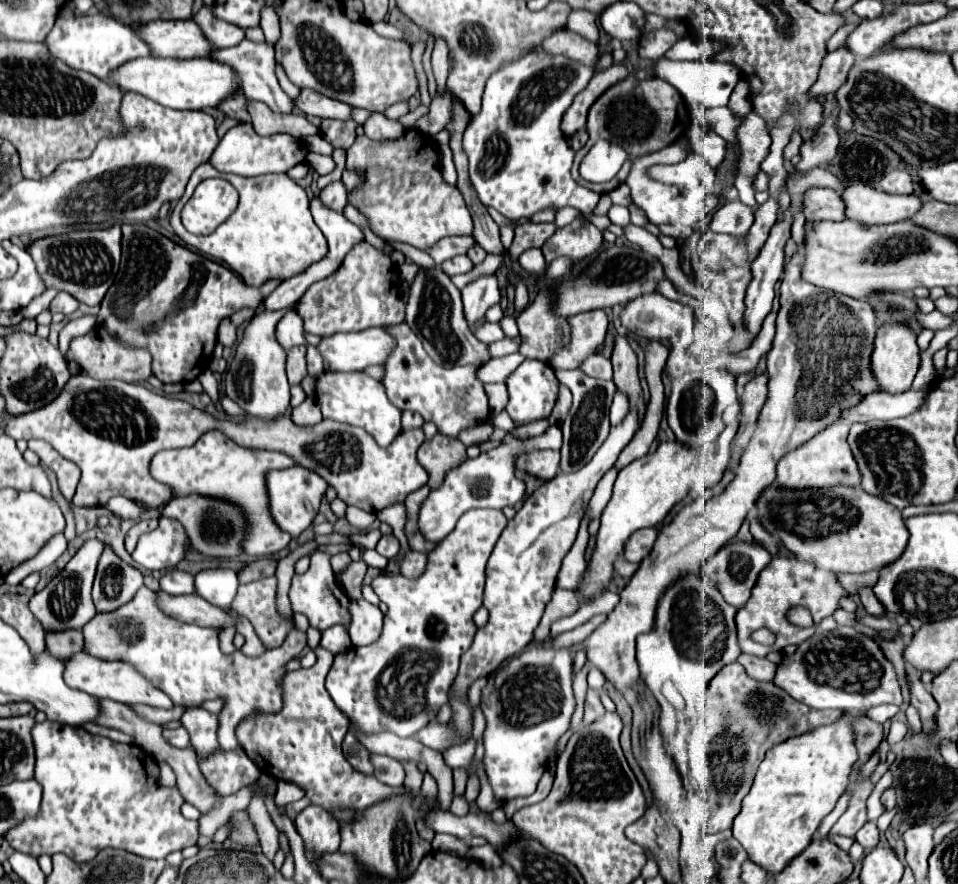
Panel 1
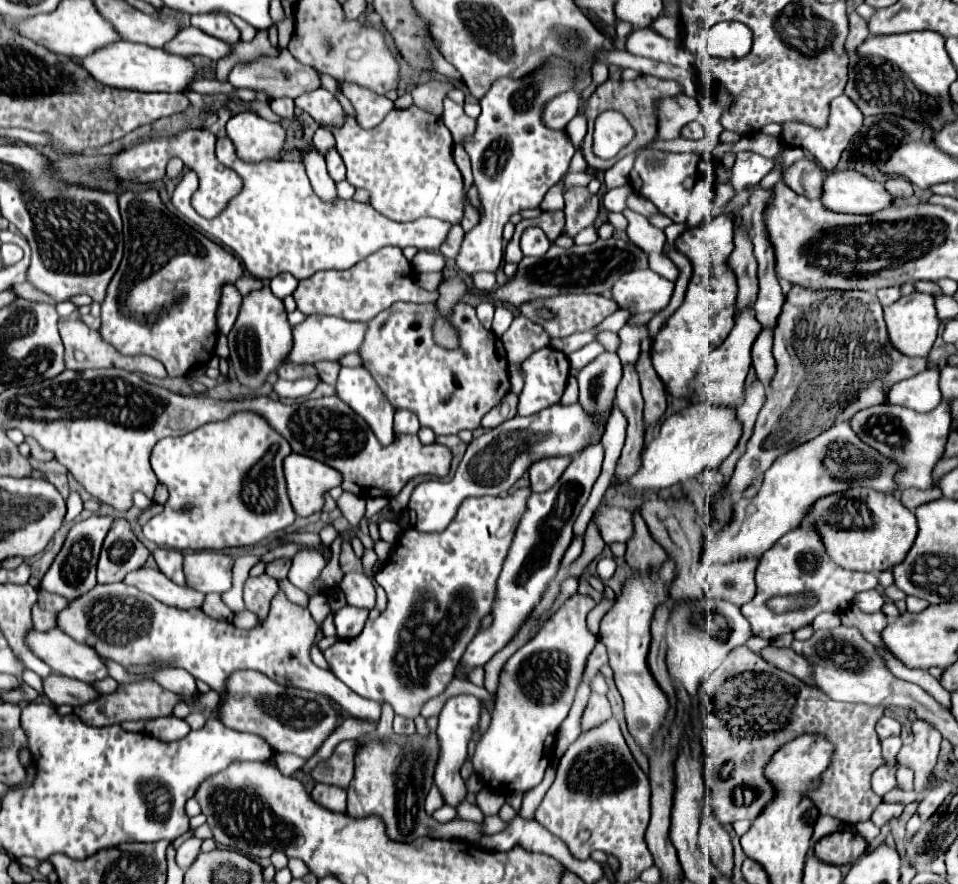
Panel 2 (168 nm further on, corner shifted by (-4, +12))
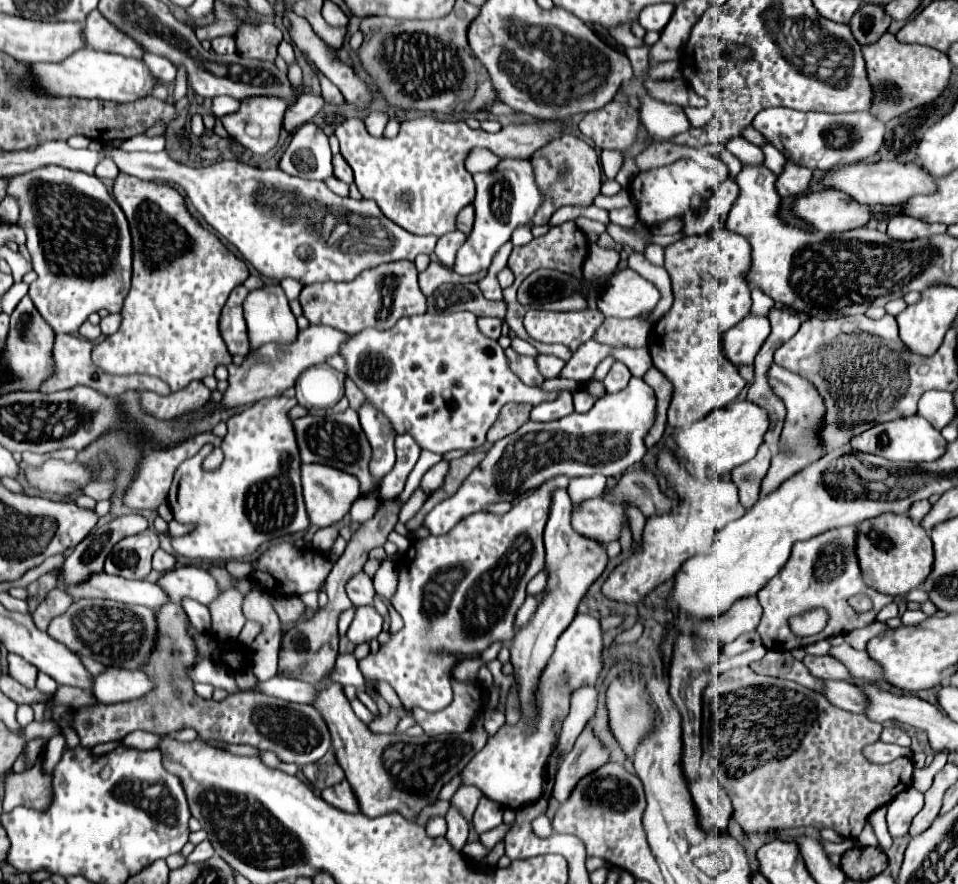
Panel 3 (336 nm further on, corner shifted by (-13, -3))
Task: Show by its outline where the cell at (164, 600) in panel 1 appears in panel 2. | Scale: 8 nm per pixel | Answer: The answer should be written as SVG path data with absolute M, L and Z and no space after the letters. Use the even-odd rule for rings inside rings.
M142 568L140 572L132 572L126 576L124 582L140 588L142 592L148 592L150 596L154 596L156 600L168 606L190 610L190 608L202 608L204 602L202 592L196 592L194 588L188 586L174 584L158 568Z

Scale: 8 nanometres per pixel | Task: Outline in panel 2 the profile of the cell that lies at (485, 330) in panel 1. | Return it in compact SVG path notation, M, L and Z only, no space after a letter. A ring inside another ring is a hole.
M480 302L476 306L476 314L478 314L478 320L484 328L490 328L492 326L492 316L494 316L494 304L492 302Z

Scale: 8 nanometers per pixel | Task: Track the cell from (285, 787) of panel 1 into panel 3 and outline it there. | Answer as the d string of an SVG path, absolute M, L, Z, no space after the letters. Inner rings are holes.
M401 705L399 709L391 707L389 715L375 719L375 721L369 725L369 729L371 729L371 731L375 731L375 733L393 733L393 731L395 731L395 727L397 727L397 723L399 723L405 715L407 715L407 711L405 711L405 707L403 707L403 705Z

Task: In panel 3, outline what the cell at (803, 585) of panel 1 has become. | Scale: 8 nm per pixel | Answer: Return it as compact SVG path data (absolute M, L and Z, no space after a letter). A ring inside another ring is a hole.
M849 525L849 527L837 527L833 531L825 531L813 539L807 541L797 541L793 545L791 557L785 563L785 567L779 571L779 575L775 575L759 593L757 599L763 607L763 619L757 627L757 633L763 639L763 645L767 649L775 649L775 651L791 651L797 647L805 647L809 643L815 643L819 639L829 639L833 635L843 635L849 633L853 629L861 629L867 627L869 623L875 621L877 613L889 605L893 601L891 595L885 593L877 593L871 587L867 587L861 579L861 569L857 563L857 555L855 555L855 547L857 547L857 527ZM855 593L865 593L871 597L873 601L873 609L859 615L857 611L853 611L847 603L847 599ZM823 607L829 613L829 621L827 627L815 635L815 637L797 637L791 629L789 629L789 619L793 615L801 615L805 611Z

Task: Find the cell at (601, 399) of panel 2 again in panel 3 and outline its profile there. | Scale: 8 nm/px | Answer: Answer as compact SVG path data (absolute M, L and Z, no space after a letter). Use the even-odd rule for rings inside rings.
M615 361L611 371L607 373L607 377L603 379L603 383L605 383L607 393L613 393L613 391L621 391L629 383L629 379L631 379L631 373L629 373L627 365Z

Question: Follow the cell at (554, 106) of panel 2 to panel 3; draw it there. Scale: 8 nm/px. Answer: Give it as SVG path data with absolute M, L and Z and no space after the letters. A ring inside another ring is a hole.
M423 115L403 121L395 139L369 135L361 119L345 119L335 127L335 135L365 199L373 199L385 217L413 235L441 237L455 229L457 213L475 199L475 185L465 169L465 159L473 147L493 147L493 153L499 157L525 159L557 139L561 125L555 121L507 125L499 133L487 133L471 129L465 121L439 121Z

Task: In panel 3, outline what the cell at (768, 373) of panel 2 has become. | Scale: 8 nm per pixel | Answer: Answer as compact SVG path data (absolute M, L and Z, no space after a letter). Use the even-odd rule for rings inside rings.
M771 365L767 379L769 379L769 385L773 387L773 391L785 401L787 419L785 419L785 425L783 425L779 451L777 451L777 455L773 455L767 477L763 479L761 497L765 497L773 489L777 489L785 479L789 479L791 475L795 475L797 471L801 471L803 467L807 467L809 463L815 463L817 459L821 459L825 455L825 447L823 447L821 437L819 437L821 429L823 429L825 401L813 389L813 383L809 383L807 379L803 379L795 373L789 373L787 369L783 371L779 365Z

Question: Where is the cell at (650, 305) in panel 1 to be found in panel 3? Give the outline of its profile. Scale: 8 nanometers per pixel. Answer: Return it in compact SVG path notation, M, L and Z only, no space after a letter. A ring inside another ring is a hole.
M627 267L609 275L609 287L601 293L597 307L605 317L629 319L655 309L659 297L653 283Z

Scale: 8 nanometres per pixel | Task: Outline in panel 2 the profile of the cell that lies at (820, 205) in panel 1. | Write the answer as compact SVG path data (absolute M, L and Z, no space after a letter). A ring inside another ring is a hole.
M798 160L796 164L792 164L786 174L784 174L784 182L786 186L790 186L796 194L804 194L810 200L818 200L824 184L824 172L822 168L818 168L818 164L814 160Z

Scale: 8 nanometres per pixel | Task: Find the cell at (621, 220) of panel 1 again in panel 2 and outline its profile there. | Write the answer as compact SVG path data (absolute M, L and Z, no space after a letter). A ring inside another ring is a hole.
M620 186L620 188L608 190L604 196L604 208L612 210L612 212L624 212L626 210L626 198L630 194L632 194L630 186Z

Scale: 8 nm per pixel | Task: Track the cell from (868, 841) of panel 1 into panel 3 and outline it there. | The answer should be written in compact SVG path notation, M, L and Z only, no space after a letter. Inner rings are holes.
M915 787L901 791L889 805L887 805L887 825L891 837L903 837L909 831L913 817L923 809L923 793Z

